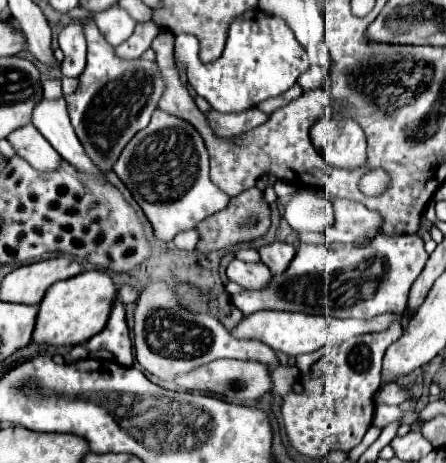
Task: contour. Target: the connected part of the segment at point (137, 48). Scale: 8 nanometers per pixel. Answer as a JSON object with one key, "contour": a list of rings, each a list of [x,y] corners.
{"contour":[[[152,21],[138,23],[136,31],[132,33],[132,37],[128,41],[124,41],[122,45],[116,47],[118,57],[124,57],[124,59],[136,59],[136,57],[140,57],[146,49],[150,49],[150,43],[154,41],[156,35],[158,35],[158,27]]]}

